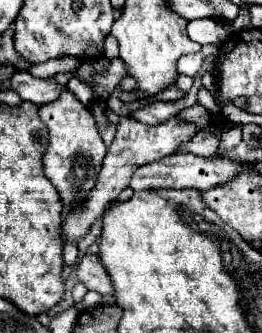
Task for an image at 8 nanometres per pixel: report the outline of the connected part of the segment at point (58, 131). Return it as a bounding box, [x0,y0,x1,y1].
[37,90,107,208]

